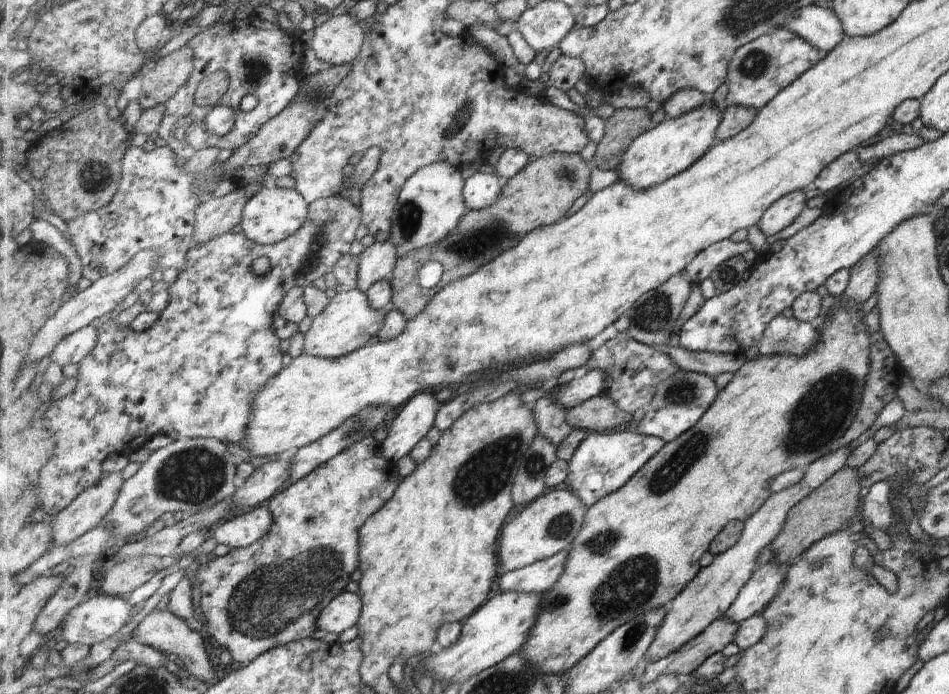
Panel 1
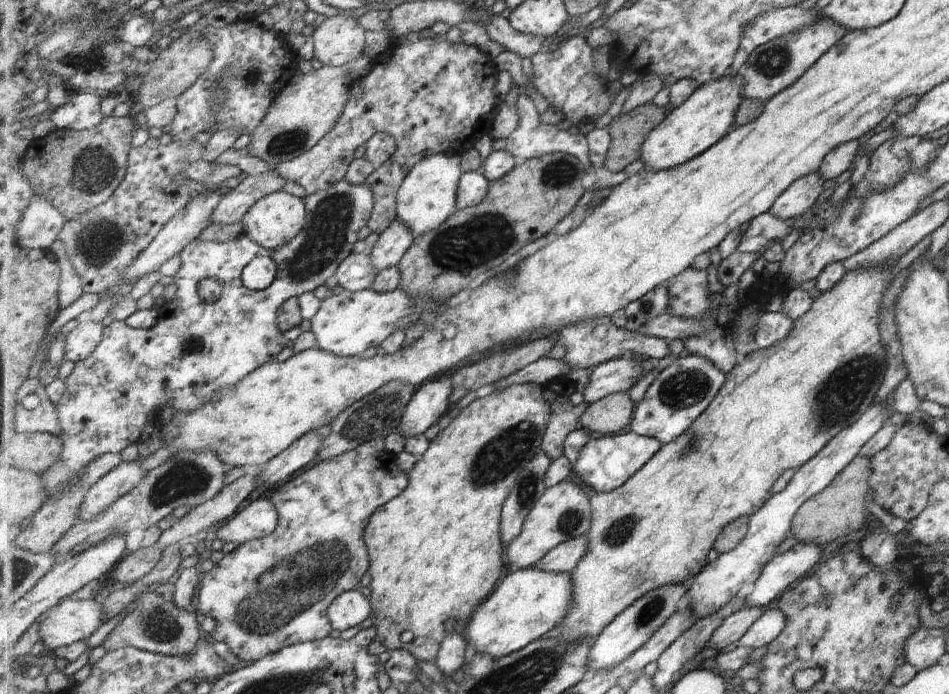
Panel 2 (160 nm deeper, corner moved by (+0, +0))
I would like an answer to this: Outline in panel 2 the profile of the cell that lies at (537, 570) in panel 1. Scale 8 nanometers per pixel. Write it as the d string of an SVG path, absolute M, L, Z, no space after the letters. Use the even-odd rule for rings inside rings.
M585 533L551 550L535 567L551 572L571 573L588 553L589 547L590 538Z

